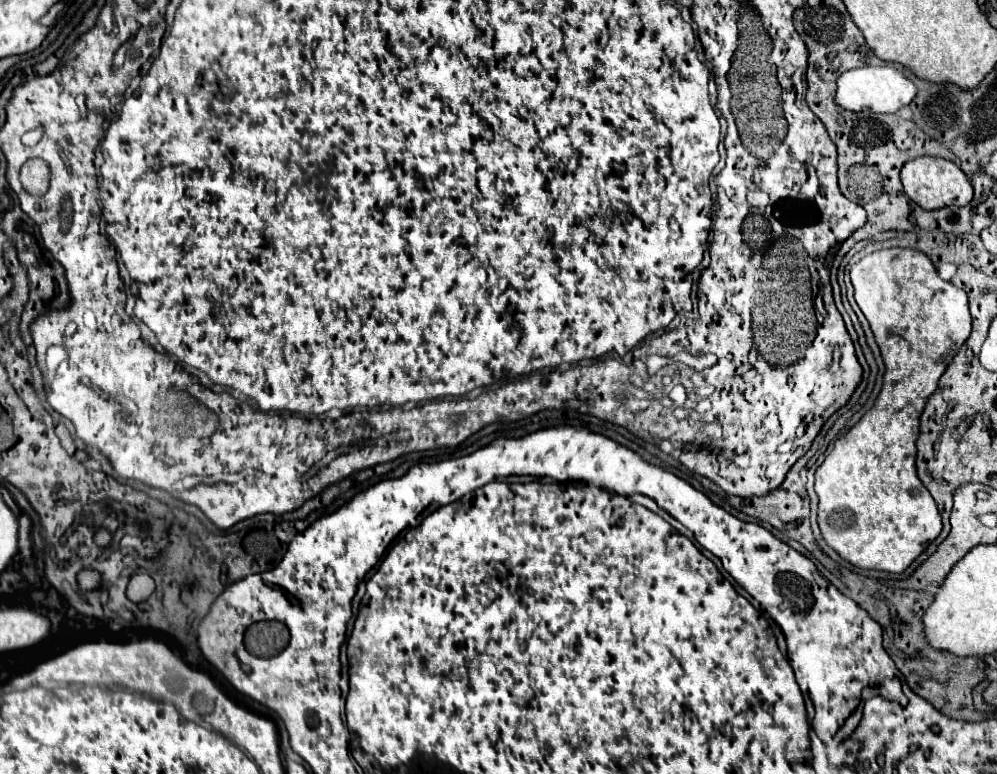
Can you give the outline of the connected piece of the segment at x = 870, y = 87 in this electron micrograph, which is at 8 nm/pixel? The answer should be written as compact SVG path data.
M892 65L882 67L862 67L844 71L836 81L836 105L846 111L872 111L872 113L896 113L900 107L906 107L916 97L916 85L902 75Z

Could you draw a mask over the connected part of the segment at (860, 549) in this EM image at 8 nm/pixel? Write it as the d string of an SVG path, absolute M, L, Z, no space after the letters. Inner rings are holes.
M880 249L866 255L850 269L856 303L866 315L882 359L886 363L882 391L864 417L834 443L832 453L816 469L814 491L818 495L818 525L824 541L848 563L860 569L902 573L942 531L936 501L916 475L916 439L920 415L928 397L936 391L938 379L950 365L954 353L966 343L972 331L968 297L962 289L938 277L932 261L916 249Z

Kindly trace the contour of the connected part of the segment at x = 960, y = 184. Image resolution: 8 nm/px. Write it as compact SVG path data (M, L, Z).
M920 157L920 159L908 161L908 163L904 163L904 167L900 171L900 179L904 185L904 193L926 211L934 211L934 209L942 209L942 207L950 207L950 205L962 207L972 201L972 185L970 185L968 177L956 163L946 161L946 159Z

